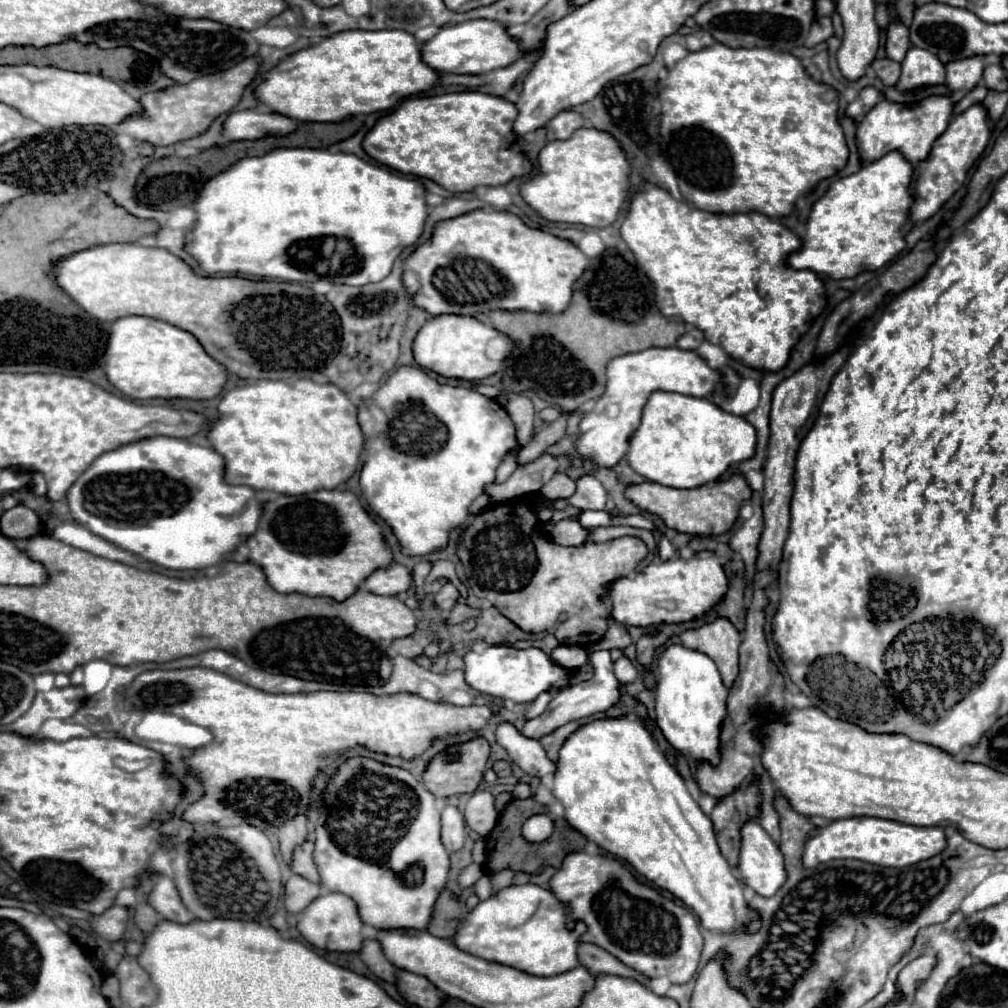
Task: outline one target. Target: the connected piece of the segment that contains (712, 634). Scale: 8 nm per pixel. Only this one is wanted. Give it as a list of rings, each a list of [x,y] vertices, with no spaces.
[[[715,619],[697,629],[687,629],[681,635],[681,643],[689,649],[703,651],[719,667],[725,687],[731,687],[739,673],[739,645],[741,633],[729,619]]]

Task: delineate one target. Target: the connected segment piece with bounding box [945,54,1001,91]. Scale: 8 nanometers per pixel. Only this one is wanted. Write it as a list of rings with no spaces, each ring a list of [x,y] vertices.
[[[976,55],[969,57],[969,59],[959,59],[959,61],[953,61],[945,67],[945,85],[951,89],[951,91],[971,91],[973,87],[977,87],[977,83],[981,81],[983,70],[990,61],[997,64],[1001,63],[1001,58],[991,55],[981,56]]]

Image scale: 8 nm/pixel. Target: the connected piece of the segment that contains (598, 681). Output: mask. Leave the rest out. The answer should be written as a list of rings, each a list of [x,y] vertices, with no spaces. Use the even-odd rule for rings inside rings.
[[[595,651],[595,653],[589,655],[589,661],[593,663],[593,677],[589,681],[573,683],[571,687],[567,687],[559,695],[555,695],[543,715],[539,715],[537,719],[531,719],[531,721],[525,723],[523,735],[533,737],[533,739],[541,739],[543,735],[551,733],[553,729],[557,729],[557,727],[561,727],[569,721],[583,719],[583,717],[589,717],[589,715],[595,715],[595,713],[605,713],[607,709],[611,709],[619,701],[621,683],[613,673],[613,661],[609,657],[609,651]]]

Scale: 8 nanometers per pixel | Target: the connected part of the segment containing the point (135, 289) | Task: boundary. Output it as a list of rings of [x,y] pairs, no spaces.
[[[107,243],[107,245],[89,247],[85,251],[77,251],[77,253],[65,257],[65,259],[57,259],[57,263],[51,267],[51,275],[55,279],[55,285],[61,291],[65,291],[93,319],[97,319],[97,321],[115,321],[115,319],[127,317],[127,315],[145,315],[145,317],[167,321],[167,323],[171,323],[175,327],[195,335],[195,339],[203,345],[203,349],[205,349],[205,353],[209,357],[213,357],[217,363],[221,363],[227,369],[227,373],[233,373],[233,375],[237,375],[241,379],[249,379],[249,381],[253,381],[253,379],[305,379],[313,371],[323,371],[325,365],[329,365],[329,361],[339,351],[341,327],[337,323],[333,323],[333,321],[339,321],[339,315],[335,313],[333,305],[323,295],[317,295],[309,287],[303,287],[299,283],[251,281],[251,279],[243,279],[243,277],[199,277],[199,275],[195,275],[191,271],[191,267],[185,261],[181,261],[179,257],[169,253],[167,249],[161,249],[161,247],[141,247],[141,245],[133,245],[133,243]]]

